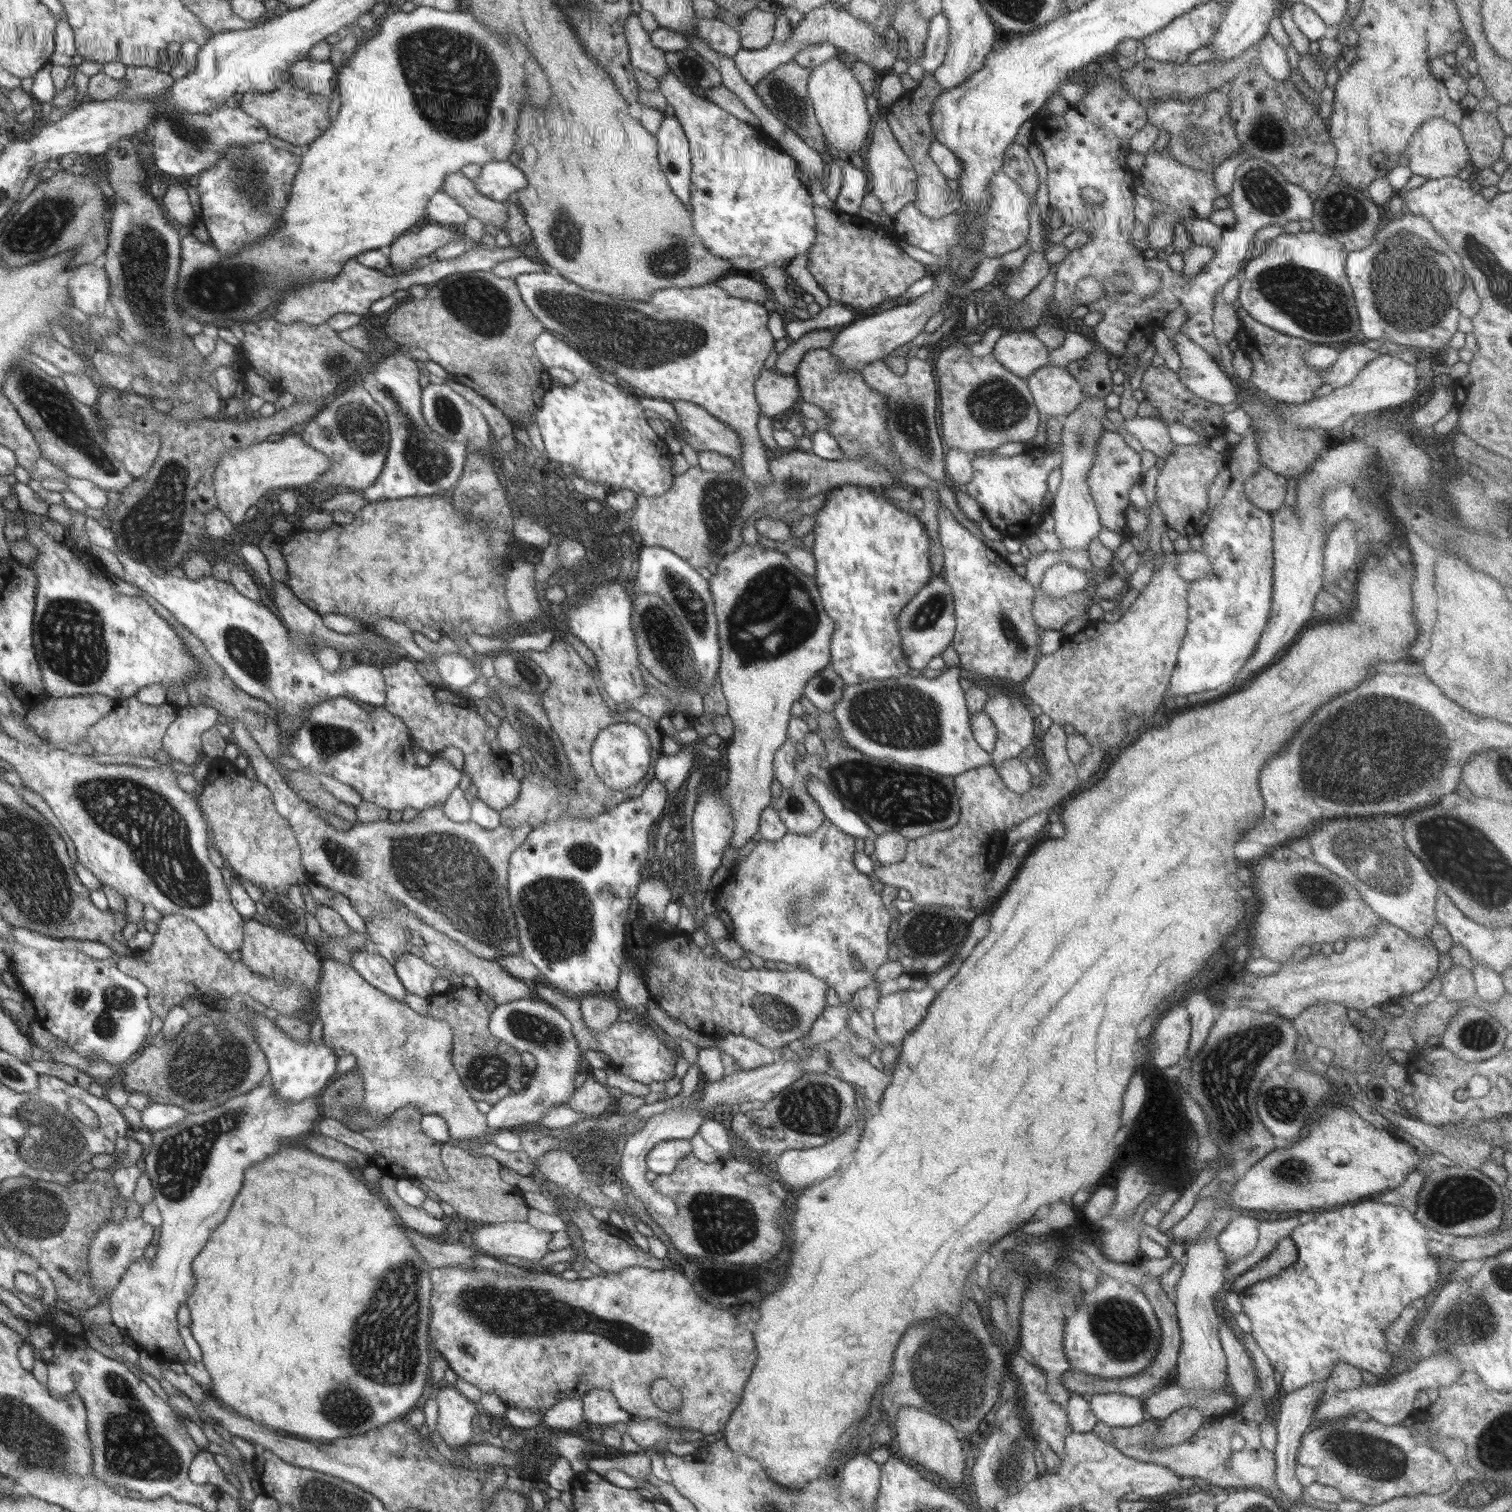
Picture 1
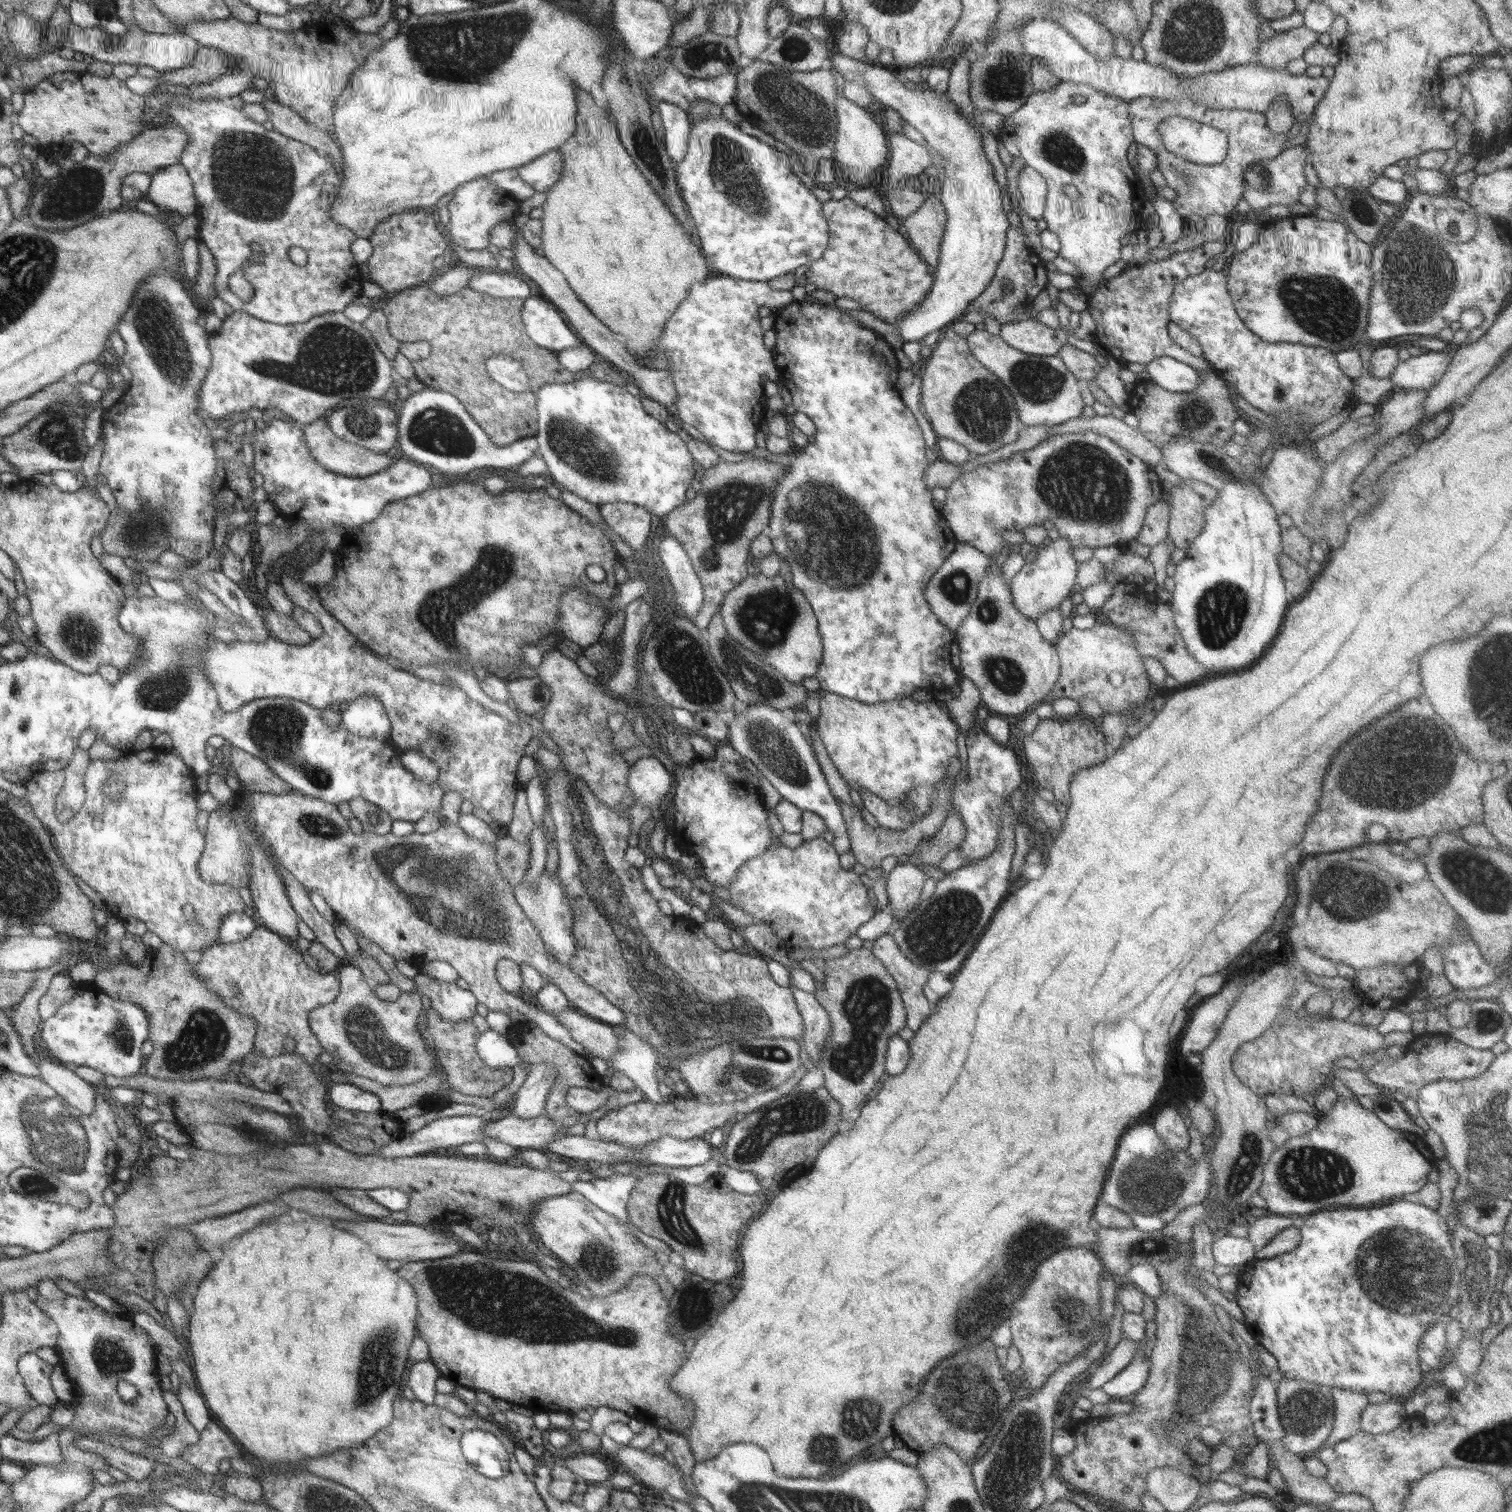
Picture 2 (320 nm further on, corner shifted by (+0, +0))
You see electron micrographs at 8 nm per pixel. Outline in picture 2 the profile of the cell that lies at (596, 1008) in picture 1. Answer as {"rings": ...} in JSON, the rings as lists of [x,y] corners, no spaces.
{"rings":[[[547,1062],[532,1064],[519,1092],[514,1094],[513,1102],[508,1106],[510,1114],[526,1120],[543,1116],[554,1079],[553,1064]]]}

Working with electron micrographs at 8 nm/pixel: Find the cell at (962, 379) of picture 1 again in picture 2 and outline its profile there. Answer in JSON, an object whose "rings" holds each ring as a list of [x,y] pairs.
{"rings":[[[952,324],[944,329],[944,338],[940,338],[940,342],[936,341],[932,354],[928,357],[928,363],[920,364],[919,373],[922,377],[920,407],[938,438],[953,440],[965,446],[969,452],[976,452],[979,455],[998,450],[1019,437],[1023,423],[1019,419],[1014,397],[998,377],[994,377],[973,357],[967,338],[955,333]]]}

